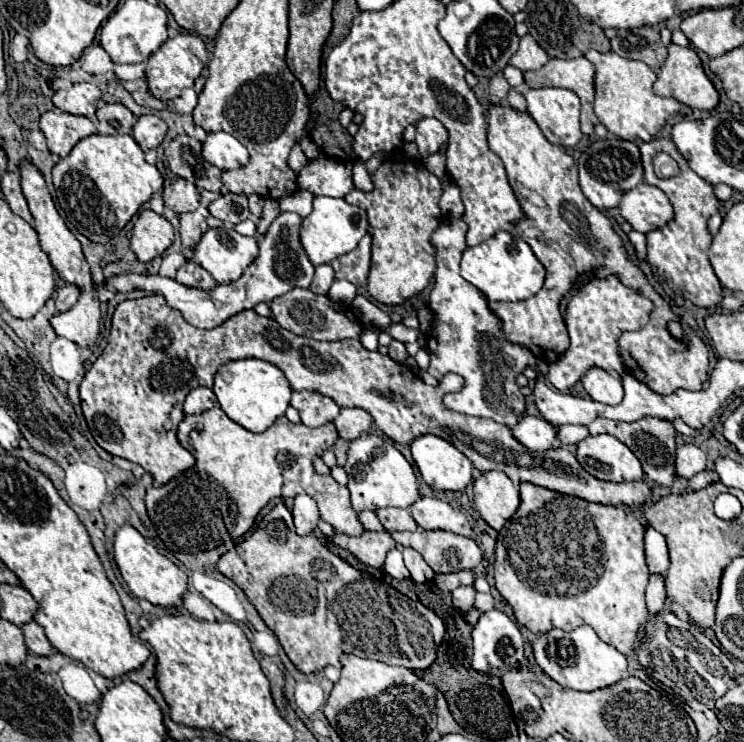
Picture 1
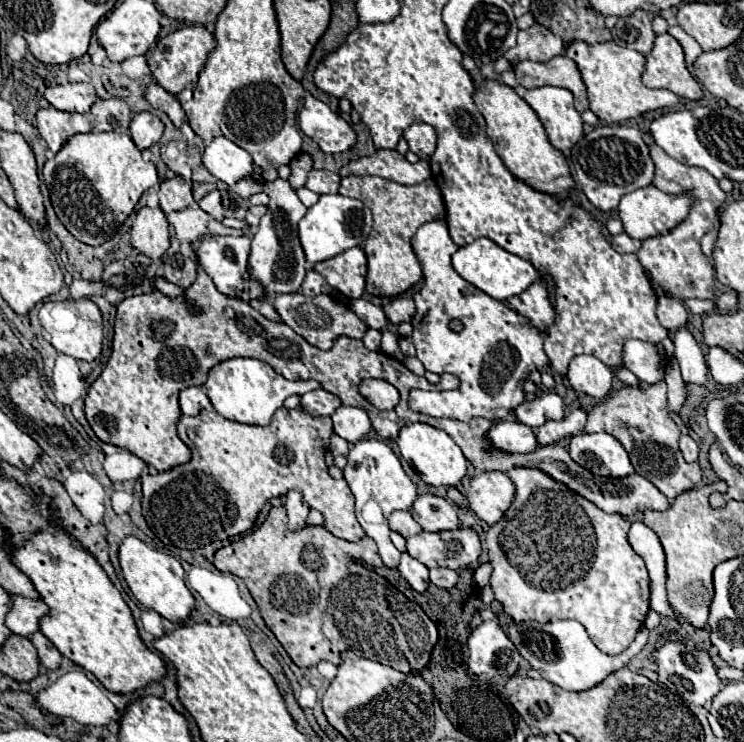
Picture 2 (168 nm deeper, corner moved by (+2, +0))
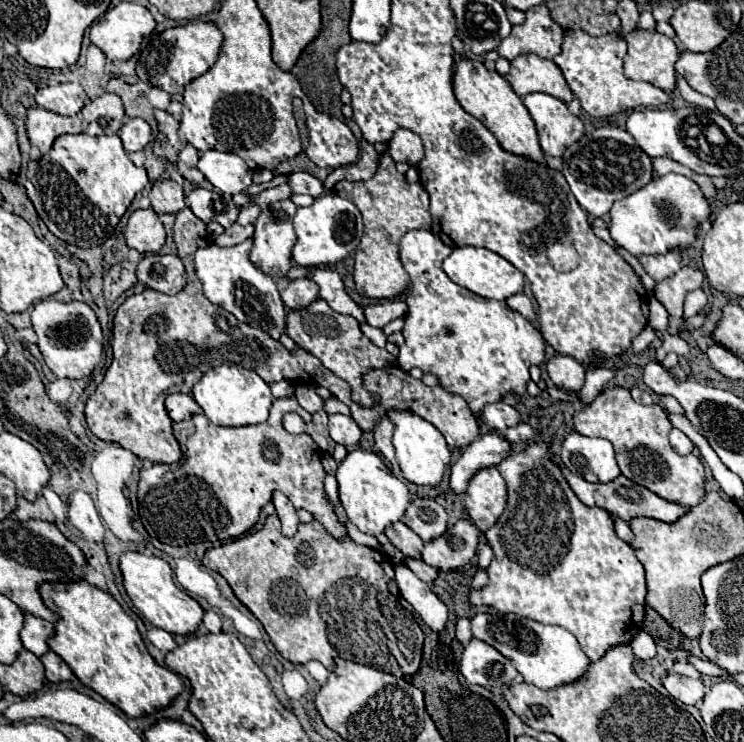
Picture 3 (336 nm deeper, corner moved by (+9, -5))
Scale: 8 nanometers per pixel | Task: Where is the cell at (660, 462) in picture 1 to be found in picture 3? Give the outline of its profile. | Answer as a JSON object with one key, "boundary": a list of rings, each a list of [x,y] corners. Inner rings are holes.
{"boundary":[[[606,388],[596,396],[594,402],[574,414],[574,428],[584,436],[600,436],[610,440],[620,472],[632,482],[646,486],[662,498],[668,498],[670,502],[680,502],[688,508],[704,500],[704,466],[694,454],[680,456],[672,450],[672,446],[668,444],[672,424],[658,404],[644,406],[634,402],[630,390],[626,388]]]}

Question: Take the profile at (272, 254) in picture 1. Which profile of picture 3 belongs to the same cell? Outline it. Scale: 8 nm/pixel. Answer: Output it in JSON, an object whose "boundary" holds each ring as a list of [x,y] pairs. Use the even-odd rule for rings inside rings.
{"boundary":[[[288,198],[288,200],[280,200],[280,202],[270,204],[268,208],[264,208],[260,212],[258,220],[256,220],[254,248],[250,252],[250,258],[272,278],[282,278],[292,266],[292,262],[290,262],[292,252],[290,250],[296,244],[296,234],[294,234],[294,228],[292,228],[294,214],[296,214],[296,204]]]}

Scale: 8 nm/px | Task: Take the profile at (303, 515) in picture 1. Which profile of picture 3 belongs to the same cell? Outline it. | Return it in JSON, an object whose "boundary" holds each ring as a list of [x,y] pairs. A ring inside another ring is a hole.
{"boundary":[[[274,492],[272,494],[272,504],[276,506],[276,514],[282,522],[282,534],[284,536],[294,536],[300,520],[298,520],[298,514],[296,514],[296,508],[292,506],[292,502],[282,492]]]}

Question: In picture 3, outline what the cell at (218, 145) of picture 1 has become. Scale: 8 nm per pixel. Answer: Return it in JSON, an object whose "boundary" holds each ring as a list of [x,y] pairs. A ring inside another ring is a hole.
{"boundary":[[[208,150],[200,154],[198,170],[224,194],[240,194],[252,184],[252,172],[248,164],[230,152]]]}

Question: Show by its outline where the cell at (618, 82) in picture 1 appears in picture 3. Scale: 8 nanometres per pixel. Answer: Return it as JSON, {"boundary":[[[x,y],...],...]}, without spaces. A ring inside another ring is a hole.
{"boundary":[[[568,30],[564,34],[562,52],[554,56],[554,64],[562,70],[570,90],[580,98],[582,108],[594,118],[606,118],[624,110],[634,110],[638,106],[664,106],[670,96],[652,86],[650,82],[630,80],[622,72],[622,60],[626,54],[626,42],[616,34],[590,36],[584,30]]]}

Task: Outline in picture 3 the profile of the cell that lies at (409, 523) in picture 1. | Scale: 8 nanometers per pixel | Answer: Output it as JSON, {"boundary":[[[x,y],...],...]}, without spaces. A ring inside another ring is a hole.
{"boundary":[[[394,522],[392,526],[388,526],[384,530],[384,534],[388,536],[388,540],[408,558],[420,558],[420,552],[422,552],[422,538],[418,534],[412,534],[412,530],[404,524],[404,522]]]}

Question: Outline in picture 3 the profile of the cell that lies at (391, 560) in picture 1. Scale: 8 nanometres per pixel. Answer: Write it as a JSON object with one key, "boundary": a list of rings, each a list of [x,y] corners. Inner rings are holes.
{"boundary":[[[354,450],[348,452],[348,456],[340,462],[336,470],[336,480],[340,488],[340,500],[346,508],[346,514],[350,522],[364,534],[380,534],[388,524],[398,522],[408,504],[410,494],[408,488],[386,468],[380,456],[366,450]]]}

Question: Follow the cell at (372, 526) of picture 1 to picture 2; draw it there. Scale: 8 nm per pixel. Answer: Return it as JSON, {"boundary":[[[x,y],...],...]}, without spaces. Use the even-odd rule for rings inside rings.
{"boundary":[[[453,529],[453,531],[421,531],[407,539],[407,553],[427,567],[447,567],[465,569],[477,567],[481,555],[481,543],[473,529]]]}

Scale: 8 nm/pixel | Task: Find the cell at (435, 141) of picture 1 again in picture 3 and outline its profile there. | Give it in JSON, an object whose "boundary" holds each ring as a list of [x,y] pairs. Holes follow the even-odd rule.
{"boundary":[[[396,130],[392,140],[388,142],[388,154],[394,158],[394,162],[406,162],[410,166],[416,166],[424,156],[424,146],[418,134],[410,130]]]}

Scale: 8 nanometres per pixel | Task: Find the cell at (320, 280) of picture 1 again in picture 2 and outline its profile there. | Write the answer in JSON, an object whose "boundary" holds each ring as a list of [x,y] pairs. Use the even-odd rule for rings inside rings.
{"boundary":[[[309,269],[307,271],[307,277],[303,281],[303,287],[301,287],[301,293],[307,295],[307,297],[315,297],[319,293],[323,293],[327,287],[327,281],[321,273],[317,273],[315,269]]]}

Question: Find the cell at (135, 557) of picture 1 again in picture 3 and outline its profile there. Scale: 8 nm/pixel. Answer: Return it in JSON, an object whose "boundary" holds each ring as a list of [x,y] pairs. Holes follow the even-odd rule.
{"boundary":[[[126,552],[120,558],[120,570],[124,578],[124,588],[132,604],[140,610],[140,614],[146,620],[150,620],[150,624],[170,634],[182,634],[182,636],[194,634],[198,630],[204,616],[204,608],[176,584],[174,570],[166,560],[158,556],[144,556],[140,552]]]}

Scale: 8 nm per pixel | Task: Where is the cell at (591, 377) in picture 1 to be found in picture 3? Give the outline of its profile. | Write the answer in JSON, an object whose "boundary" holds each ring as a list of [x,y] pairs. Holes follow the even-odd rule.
{"boundary":[[[556,354],[546,362],[546,372],[550,376],[550,380],[570,392],[570,390],[580,390],[584,386],[584,366],[580,362],[576,362],[572,356],[564,356],[564,354]]]}

